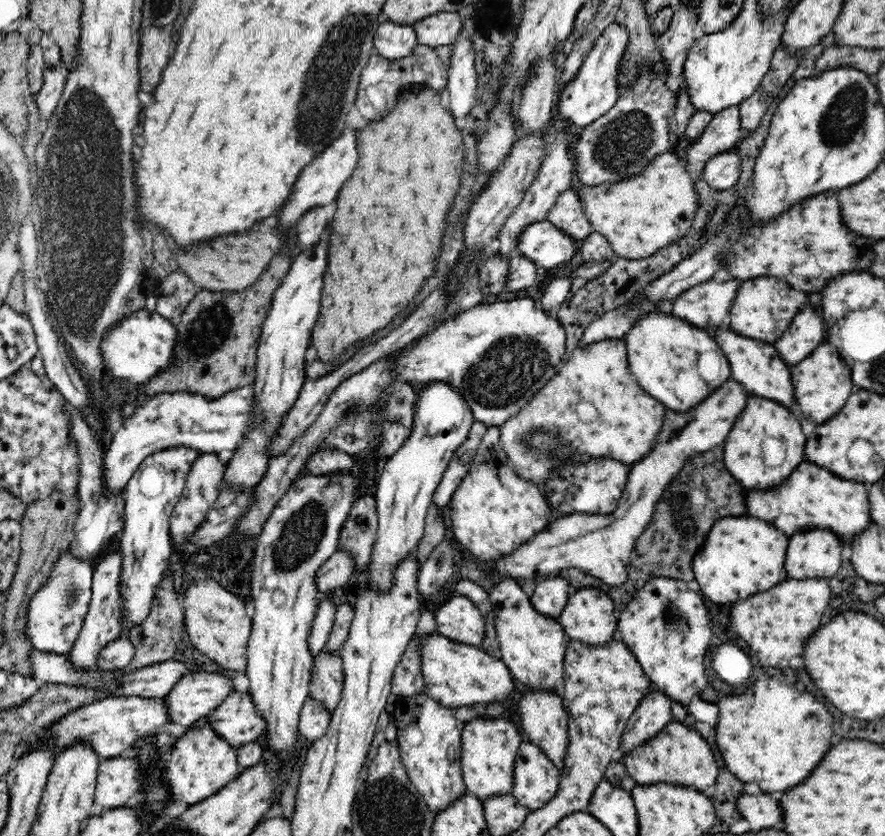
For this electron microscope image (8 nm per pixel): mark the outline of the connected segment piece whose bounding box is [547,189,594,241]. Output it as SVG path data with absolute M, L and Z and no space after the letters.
M572 189L556 199L547 220L575 241L584 240L594 230L582 209L580 197Z

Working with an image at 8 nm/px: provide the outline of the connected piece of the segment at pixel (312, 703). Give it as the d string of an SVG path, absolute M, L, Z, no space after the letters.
M308 698L299 716L300 734L311 742L318 740L327 733L331 714L320 701Z

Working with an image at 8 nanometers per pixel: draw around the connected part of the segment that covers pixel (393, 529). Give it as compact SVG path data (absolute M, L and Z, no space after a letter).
M432 382L423 384L417 390L416 402L414 402L414 426L408 439L388 457L384 470L377 483L374 495L377 504L378 528L377 537L367 564L367 584L380 594L388 592L394 584L394 570L396 566L417 549L419 540L424 536L425 518L432 495L436 490L446 466L450 462L454 451L466 440L475 418L471 414L468 403L449 384Z

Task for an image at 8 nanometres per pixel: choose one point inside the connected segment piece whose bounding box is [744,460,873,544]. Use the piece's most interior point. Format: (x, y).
(812, 497)

